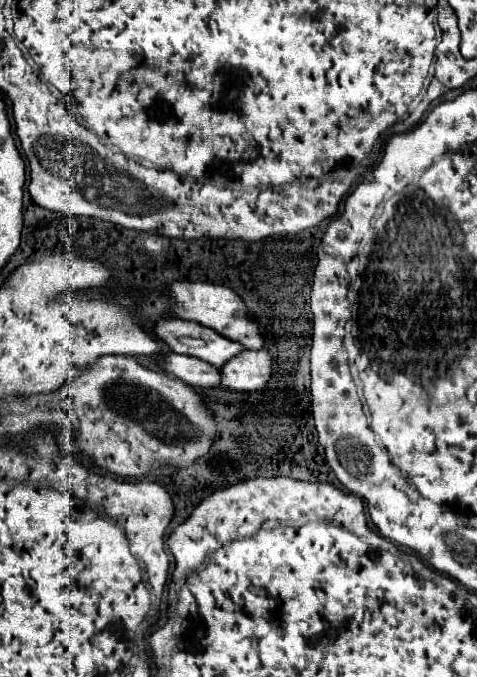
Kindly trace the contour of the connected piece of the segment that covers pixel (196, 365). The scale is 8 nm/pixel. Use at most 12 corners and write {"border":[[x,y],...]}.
{"border":[[168,353],[162,367],[192,387],[220,387],[220,369]]}

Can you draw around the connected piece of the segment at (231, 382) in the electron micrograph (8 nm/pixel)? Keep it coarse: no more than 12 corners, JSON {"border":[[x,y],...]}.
{"border":[[244,351],[222,367],[228,391],[264,391],[274,359]]}

